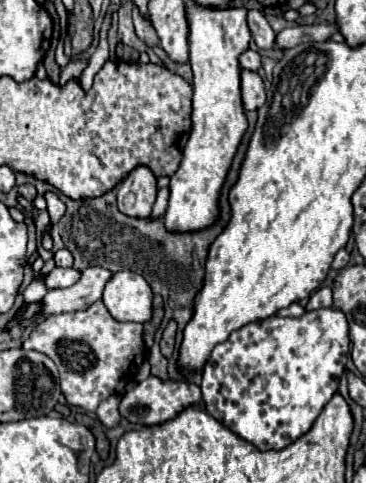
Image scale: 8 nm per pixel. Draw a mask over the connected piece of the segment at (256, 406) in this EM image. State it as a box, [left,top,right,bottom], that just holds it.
[200,308,348,450]

